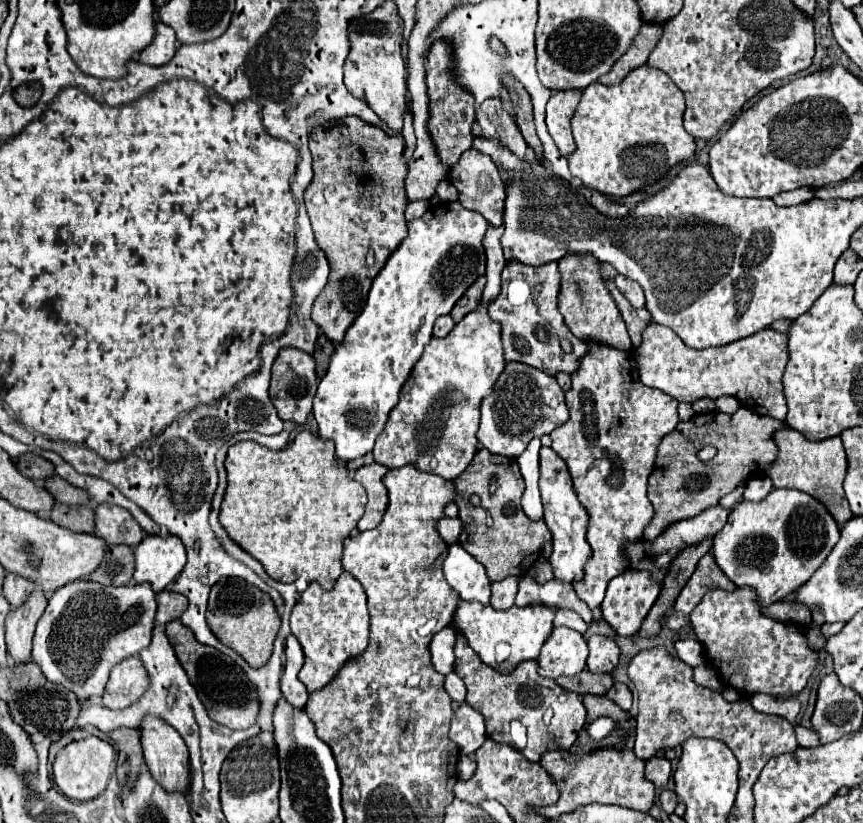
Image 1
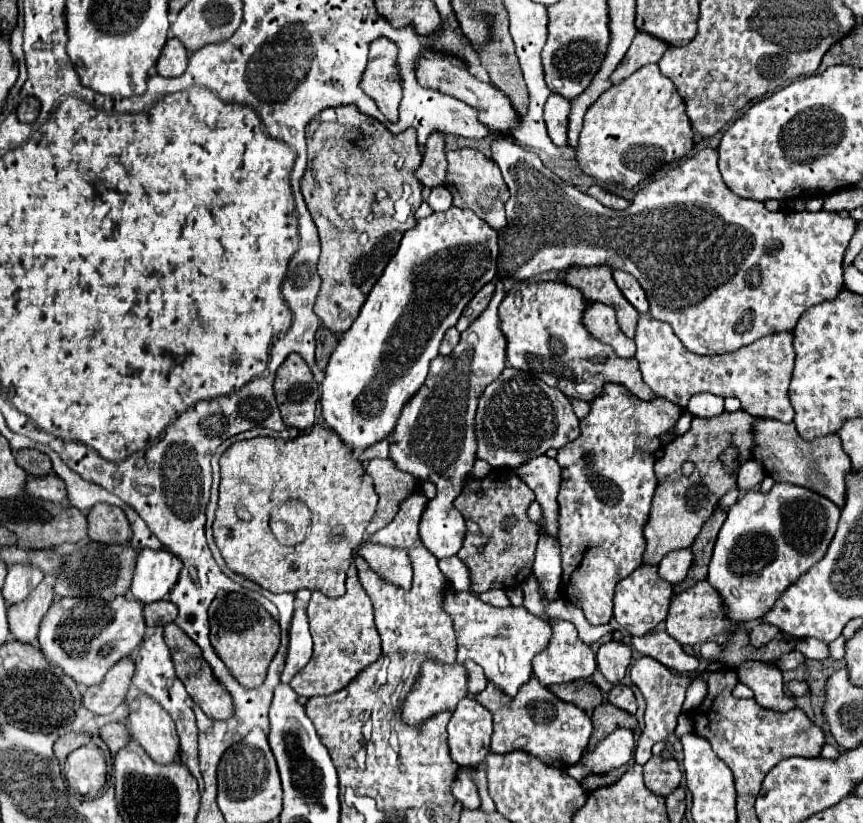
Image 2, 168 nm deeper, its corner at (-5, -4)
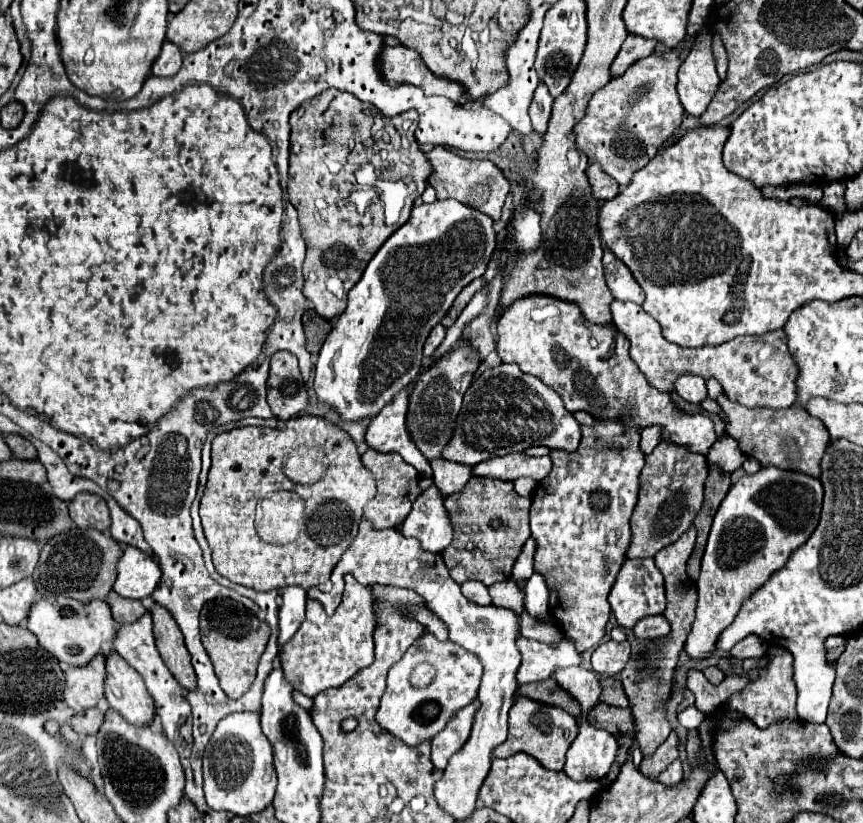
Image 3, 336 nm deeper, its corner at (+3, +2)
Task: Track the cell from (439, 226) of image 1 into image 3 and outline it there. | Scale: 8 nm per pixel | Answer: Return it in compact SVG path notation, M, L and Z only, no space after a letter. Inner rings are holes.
M455 199L413 207L409 221L399 227L373 255L363 277L349 291L347 309L329 331L315 365L315 391L319 401L333 407L345 421L369 421L395 393L413 383L423 361L423 343L429 331L443 319L455 297L473 279L481 277L495 251L493 219Z

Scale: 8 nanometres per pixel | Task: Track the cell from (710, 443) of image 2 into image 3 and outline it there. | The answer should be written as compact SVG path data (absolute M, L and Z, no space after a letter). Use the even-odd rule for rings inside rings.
M661 441L651 455L645 457L645 467L639 475L639 501L631 517L631 543L627 557L655 557L657 551L675 543L693 523L693 517L703 503L703 483L707 479L707 461L699 453L675 449Z

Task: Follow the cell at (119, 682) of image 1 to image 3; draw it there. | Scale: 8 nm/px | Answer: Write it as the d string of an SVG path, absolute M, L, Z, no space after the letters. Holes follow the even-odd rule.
M103 653L95 655L83 667L69 667L65 671L63 701L73 711L95 707L97 701L103 697L103 677L105 677Z

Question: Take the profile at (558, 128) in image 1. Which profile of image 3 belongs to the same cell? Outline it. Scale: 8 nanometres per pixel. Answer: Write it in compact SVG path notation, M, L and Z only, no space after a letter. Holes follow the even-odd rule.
M541 81L539 87L535 89L535 95L533 95L531 105L529 105L531 123L539 135L543 135L547 129L547 123L551 117L551 105L553 105L553 99L547 93L547 85L543 85L543 81Z

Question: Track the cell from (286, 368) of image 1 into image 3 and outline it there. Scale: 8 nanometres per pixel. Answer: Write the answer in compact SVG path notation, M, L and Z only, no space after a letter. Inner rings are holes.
M277 351L271 355L267 403L273 415L281 421L295 417L307 407L307 391L299 373L297 357L289 351Z

